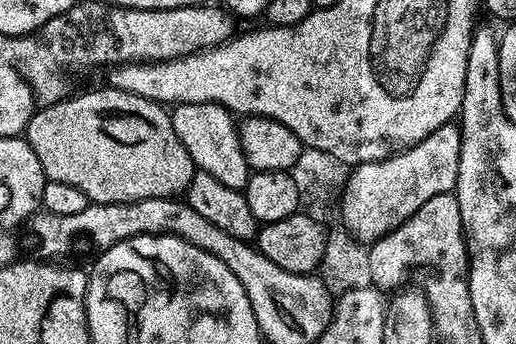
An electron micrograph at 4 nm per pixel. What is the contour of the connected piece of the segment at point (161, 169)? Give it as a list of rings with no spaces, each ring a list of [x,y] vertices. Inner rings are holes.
[[[109,86],[69,96],[39,107],[24,129],[24,139],[32,146],[36,158],[40,158],[47,180],[68,182],[68,186],[84,190],[87,201],[92,204],[119,204],[165,196],[178,198],[185,193],[196,169],[192,158],[188,158],[188,150],[184,150],[180,138],[176,138],[170,112],[163,105]]]

